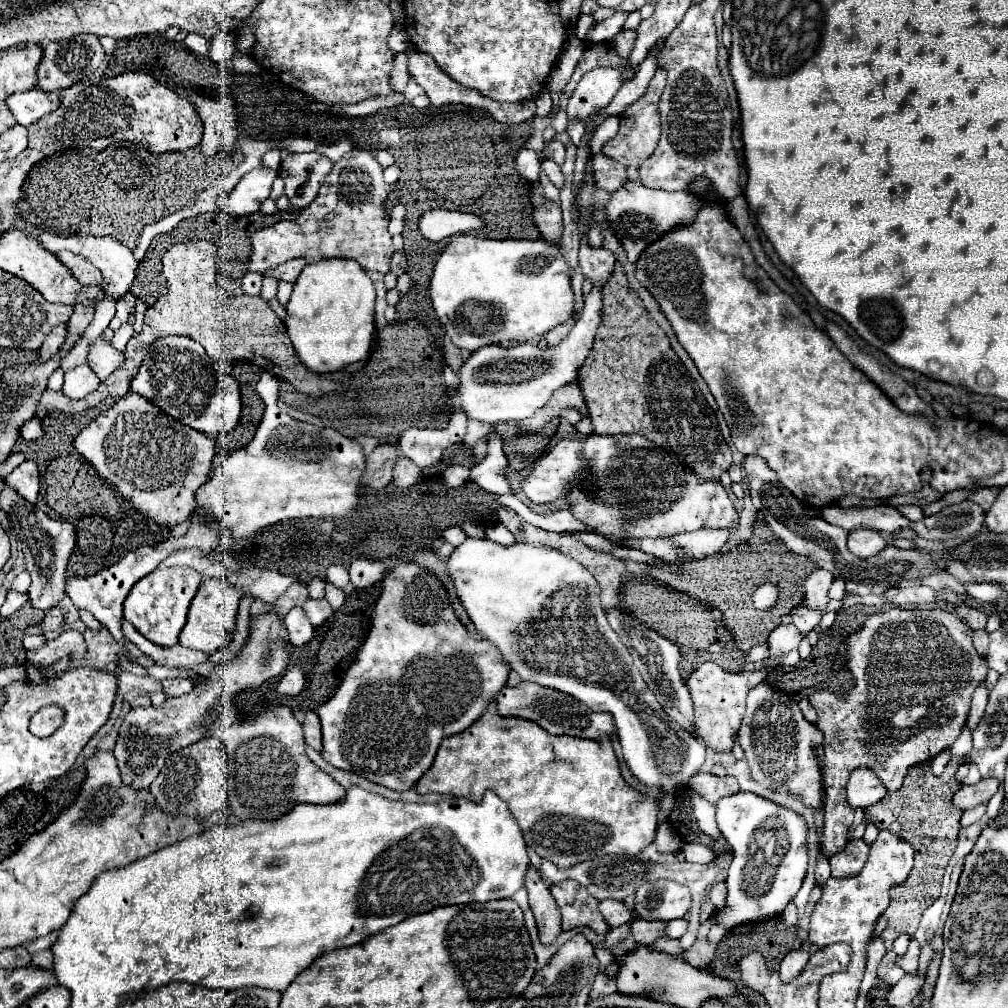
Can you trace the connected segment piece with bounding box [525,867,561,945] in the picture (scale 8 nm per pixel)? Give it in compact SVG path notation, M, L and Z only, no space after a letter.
M533 867L527 871L527 881L525 887L529 891L529 905L537 921L539 929L539 939L543 945L553 945L557 937L561 935L561 913L559 907L555 905L555 899L549 893L547 883L537 875Z

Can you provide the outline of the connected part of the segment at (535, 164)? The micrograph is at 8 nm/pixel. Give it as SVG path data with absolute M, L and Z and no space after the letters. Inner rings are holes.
M521 149L521 151L517 153L515 169L517 175L521 175L523 179L527 179L527 181L533 183L533 181L539 179L541 161L539 161L539 157L537 157L535 151L531 151L531 149Z

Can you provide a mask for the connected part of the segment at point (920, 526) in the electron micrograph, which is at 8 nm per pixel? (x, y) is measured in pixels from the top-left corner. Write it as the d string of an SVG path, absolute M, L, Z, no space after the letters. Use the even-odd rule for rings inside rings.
M963 501L959 505L945 507L939 513L925 517L919 523L913 523L911 529L917 531L917 535L923 539L955 541L979 533L983 521L985 511L973 501Z

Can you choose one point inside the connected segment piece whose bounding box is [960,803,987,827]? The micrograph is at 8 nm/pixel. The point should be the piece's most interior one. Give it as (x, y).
(971, 816)

